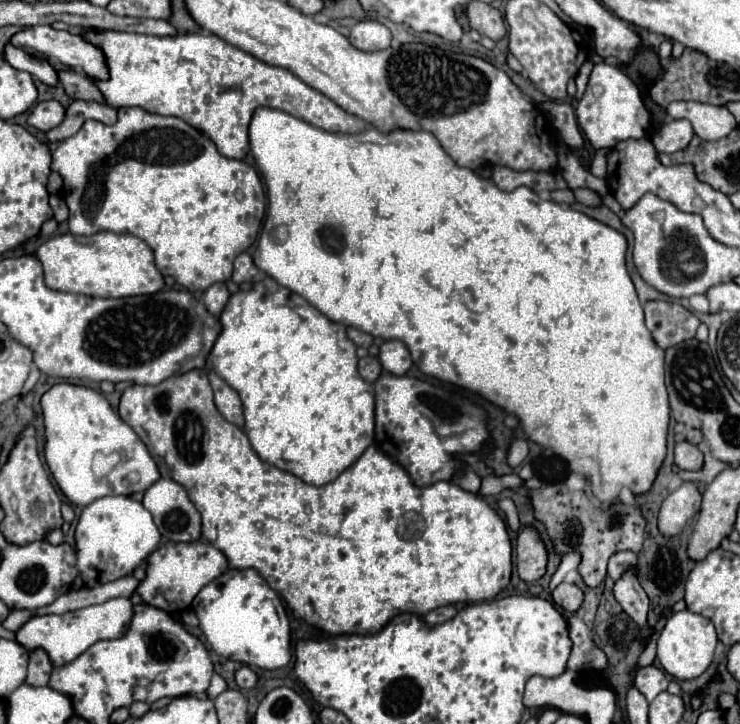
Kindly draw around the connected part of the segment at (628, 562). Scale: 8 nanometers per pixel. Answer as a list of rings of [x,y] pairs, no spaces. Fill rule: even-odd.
[[[617,552],[609,560],[609,576],[613,580],[619,580],[627,570],[635,568],[635,564],[637,564],[637,554],[633,554],[633,552]]]

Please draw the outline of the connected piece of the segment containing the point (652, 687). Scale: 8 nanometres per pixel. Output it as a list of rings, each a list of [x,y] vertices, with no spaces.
[[[657,666],[641,668],[633,680],[633,686],[647,698],[647,702],[653,702],[653,698],[659,692],[667,690],[667,684],[669,684],[669,680],[667,680],[665,672]]]

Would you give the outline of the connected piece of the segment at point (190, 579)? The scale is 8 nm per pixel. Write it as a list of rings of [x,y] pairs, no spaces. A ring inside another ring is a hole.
[[[195,540],[195,542],[167,542],[161,544],[149,558],[147,558],[147,576],[139,582],[137,594],[143,598],[143,602],[153,604],[169,614],[175,610],[185,610],[191,606],[197,592],[213,582],[221,572],[227,572],[227,558],[221,550],[217,550],[207,540]]]

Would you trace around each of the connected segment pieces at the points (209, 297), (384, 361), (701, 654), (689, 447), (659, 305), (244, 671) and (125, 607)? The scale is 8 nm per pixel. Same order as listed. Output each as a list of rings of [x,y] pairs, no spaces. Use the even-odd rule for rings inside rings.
[[[217,282],[217,284],[213,284],[211,288],[205,290],[203,302],[205,302],[207,310],[209,310],[213,316],[219,316],[219,314],[223,312],[225,304],[229,302],[229,296],[231,296],[231,294],[229,294],[229,290],[227,290],[227,284]]]
[[[389,340],[379,348],[379,360],[385,372],[403,376],[411,368],[411,356],[409,350],[403,342],[399,340]]]
[[[683,610],[673,614],[665,628],[661,630],[659,638],[657,638],[657,660],[661,662],[663,670],[667,674],[671,674],[677,680],[693,680],[697,676],[701,676],[709,664],[713,662],[713,652],[717,646],[717,634],[715,628],[711,624],[709,618]]]
[[[679,442],[675,446],[675,464],[681,470],[701,470],[703,468],[703,452],[689,442]]]
[[[649,300],[645,302],[645,322],[651,330],[655,342],[665,350],[689,336],[695,336],[699,320],[687,308],[677,302]],[[681,320],[681,324],[679,324]]]
[[[241,666],[235,672],[235,682],[239,688],[253,688],[257,684],[257,674],[249,666]]]
[[[113,598],[113,600],[107,600],[103,604],[87,606],[87,608],[67,612],[67,614],[61,614],[61,616],[57,616],[57,614],[33,616],[15,632],[15,638],[27,650],[45,648],[51,664],[63,666],[63,664],[73,662],[79,654],[83,654],[97,640],[109,640],[109,638],[121,636],[125,632],[127,622],[131,620],[131,614],[133,614],[131,606],[133,604],[131,604],[129,598]]]

